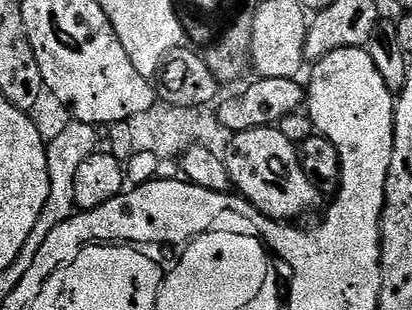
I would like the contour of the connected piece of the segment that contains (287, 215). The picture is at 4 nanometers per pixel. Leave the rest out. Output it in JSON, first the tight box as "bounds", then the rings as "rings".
{"bounds":[224,126,319,222],"rings":[[[278,126],[252,128],[246,132],[235,132],[229,137],[230,145],[224,151],[226,169],[230,175],[230,183],[236,192],[246,201],[250,201],[256,211],[283,222],[293,221],[293,216],[302,216],[318,200],[319,185],[308,178],[302,169],[300,152],[296,145],[281,133]]]}

